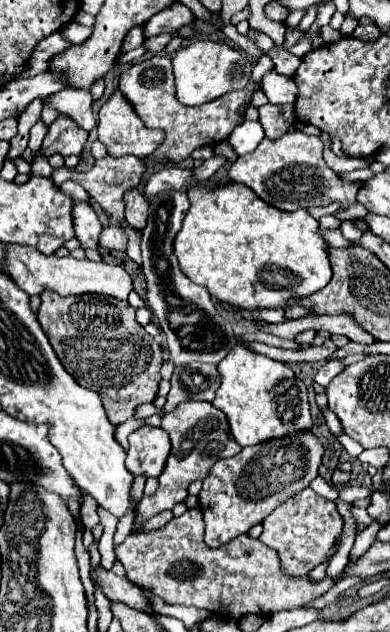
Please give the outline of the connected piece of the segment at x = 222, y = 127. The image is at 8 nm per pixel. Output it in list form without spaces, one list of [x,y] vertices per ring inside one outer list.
[[[264,53],[254,66],[252,82],[242,92],[230,92],[222,98],[216,98],[210,104],[202,104],[196,108],[188,108],[188,106],[182,106],[182,102],[178,102],[178,98],[174,94],[172,60],[168,56],[152,56],[144,62],[134,64],[128,70],[124,70],[120,76],[120,84],[118,84],[122,94],[130,100],[130,104],[134,106],[134,110],[138,112],[138,116],[142,118],[142,122],[148,128],[164,130],[164,142],[158,146],[158,150],[152,156],[148,156],[144,160],[146,172],[154,172],[154,168],[162,166],[162,164],[178,164],[178,162],[186,160],[200,146],[212,146],[212,144],[222,142],[234,130],[234,126],[238,126],[242,122],[240,106],[244,102],[251,101],[252,94],[258,88],[262,77],[271,69],[274,69],[274,63]]]

